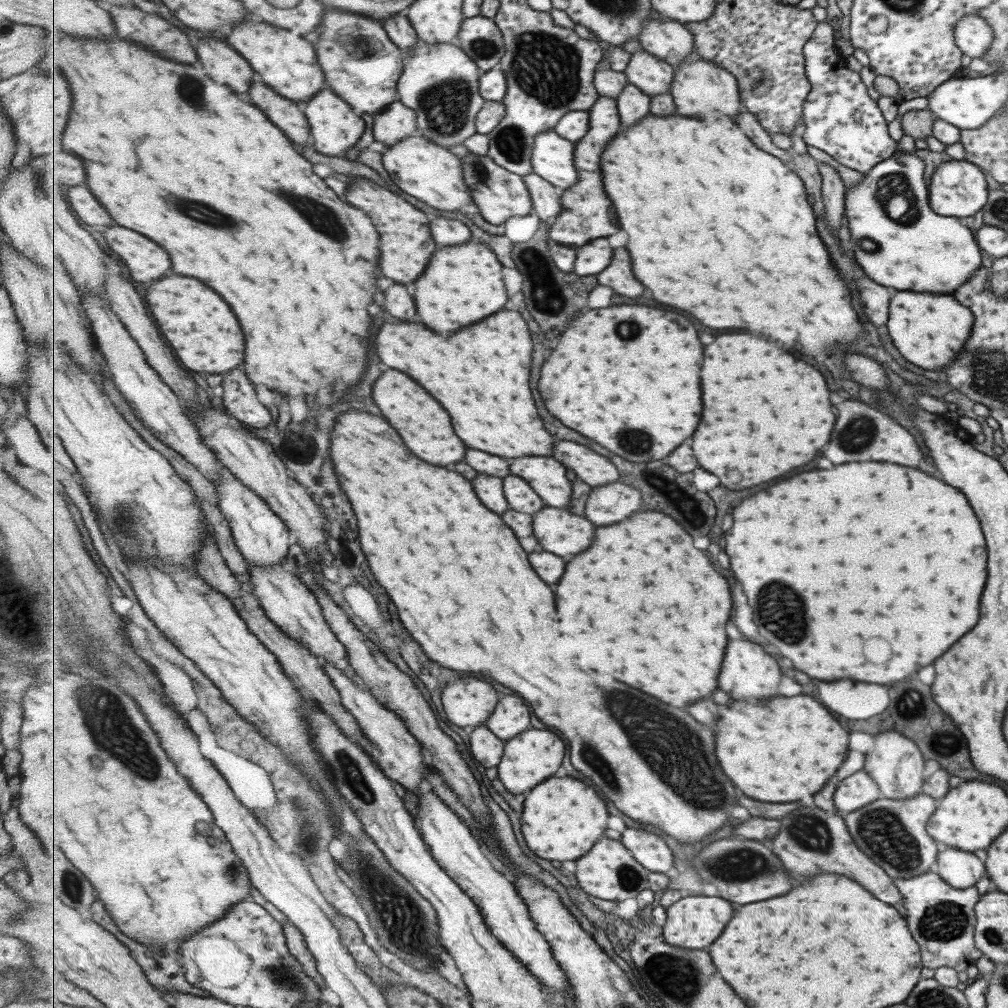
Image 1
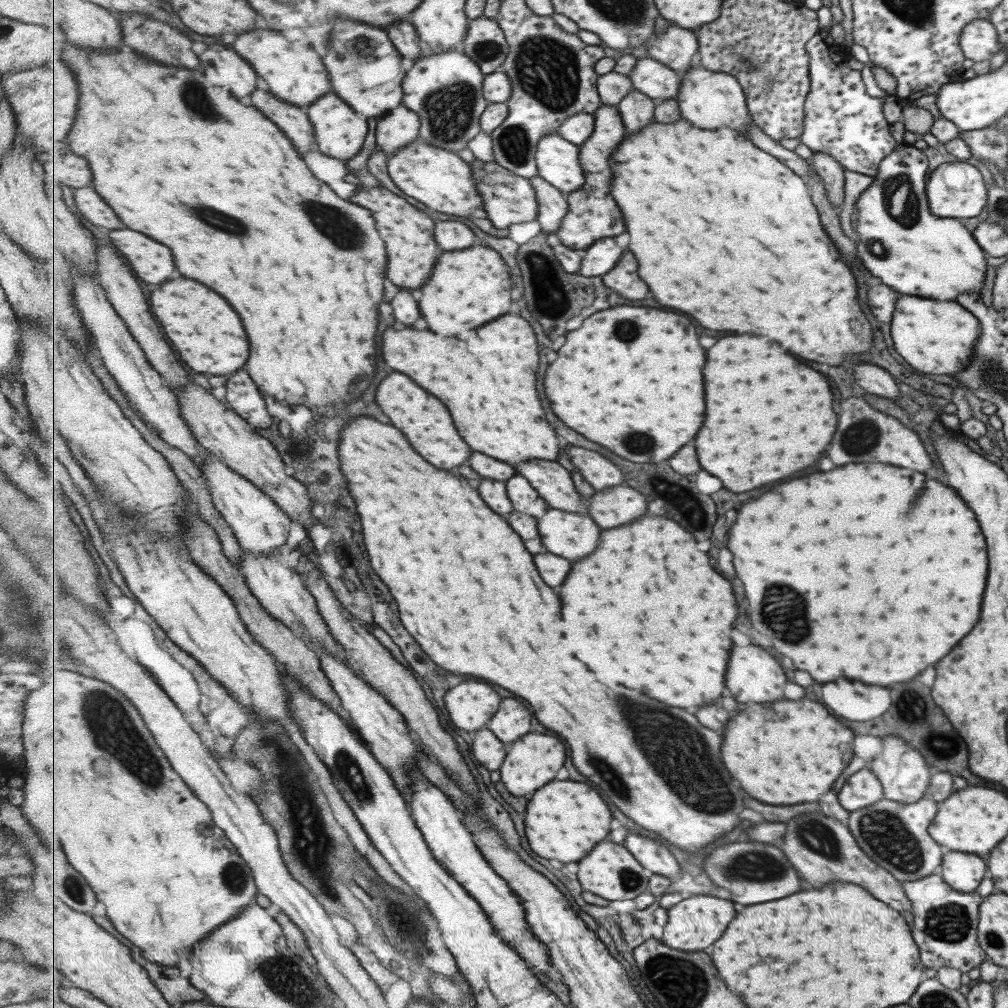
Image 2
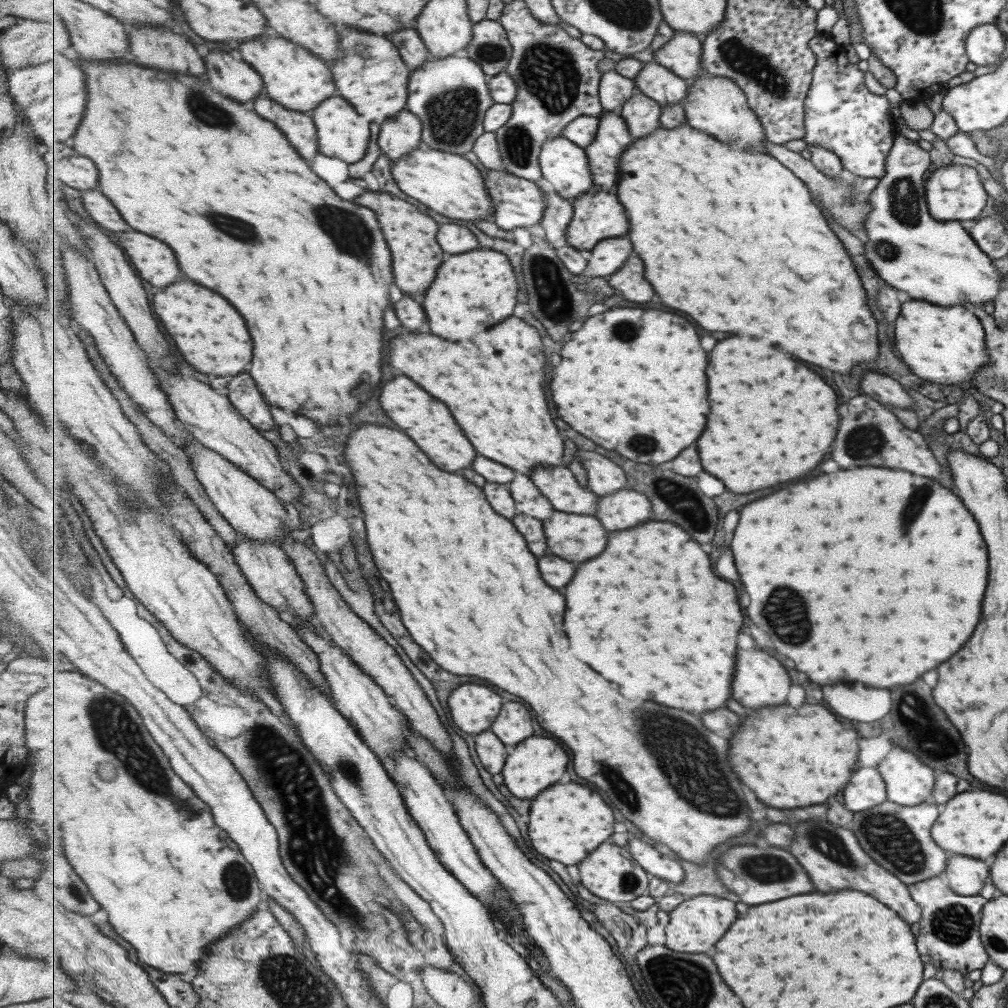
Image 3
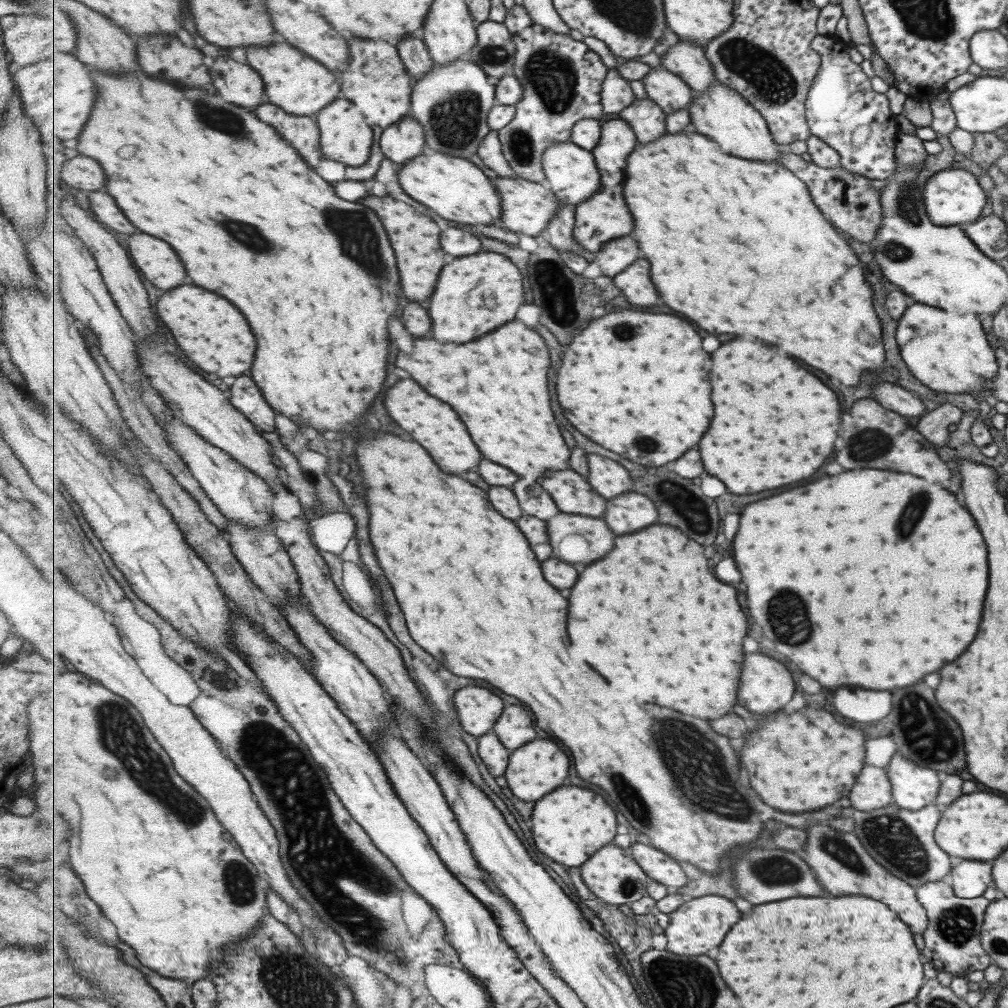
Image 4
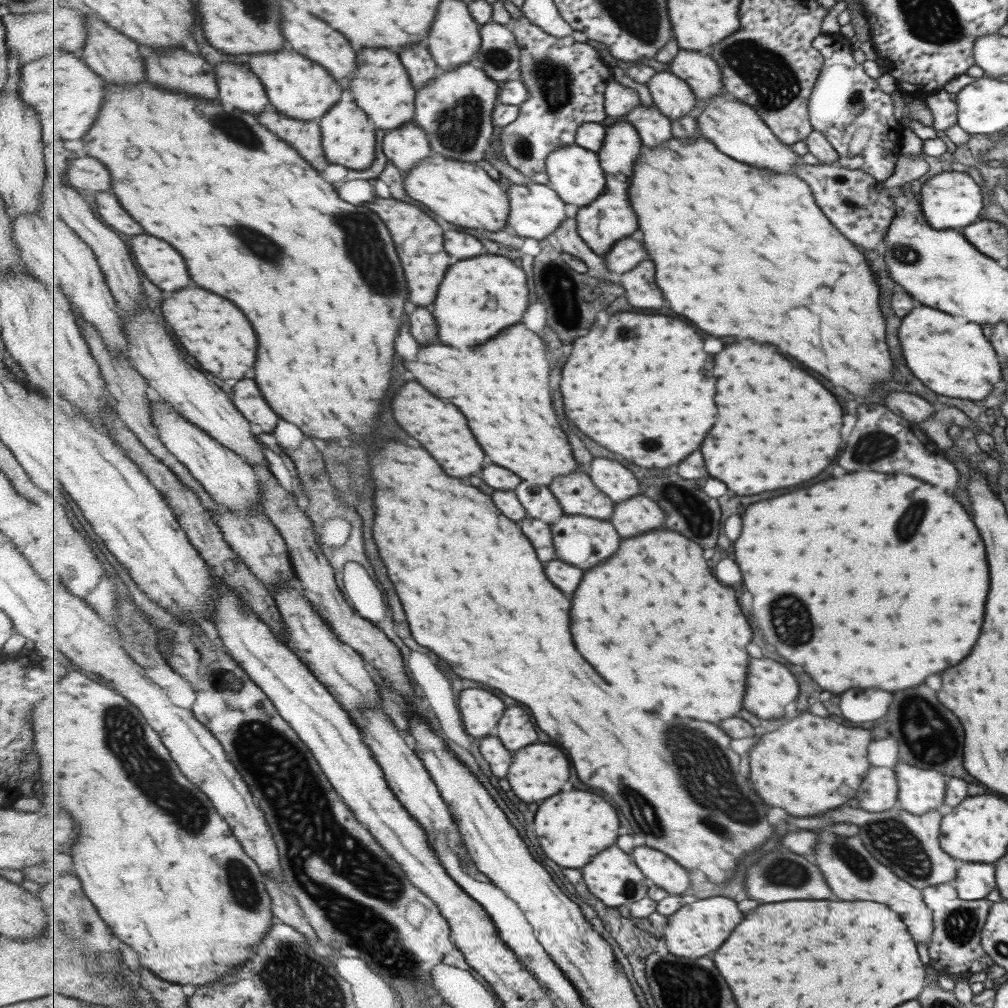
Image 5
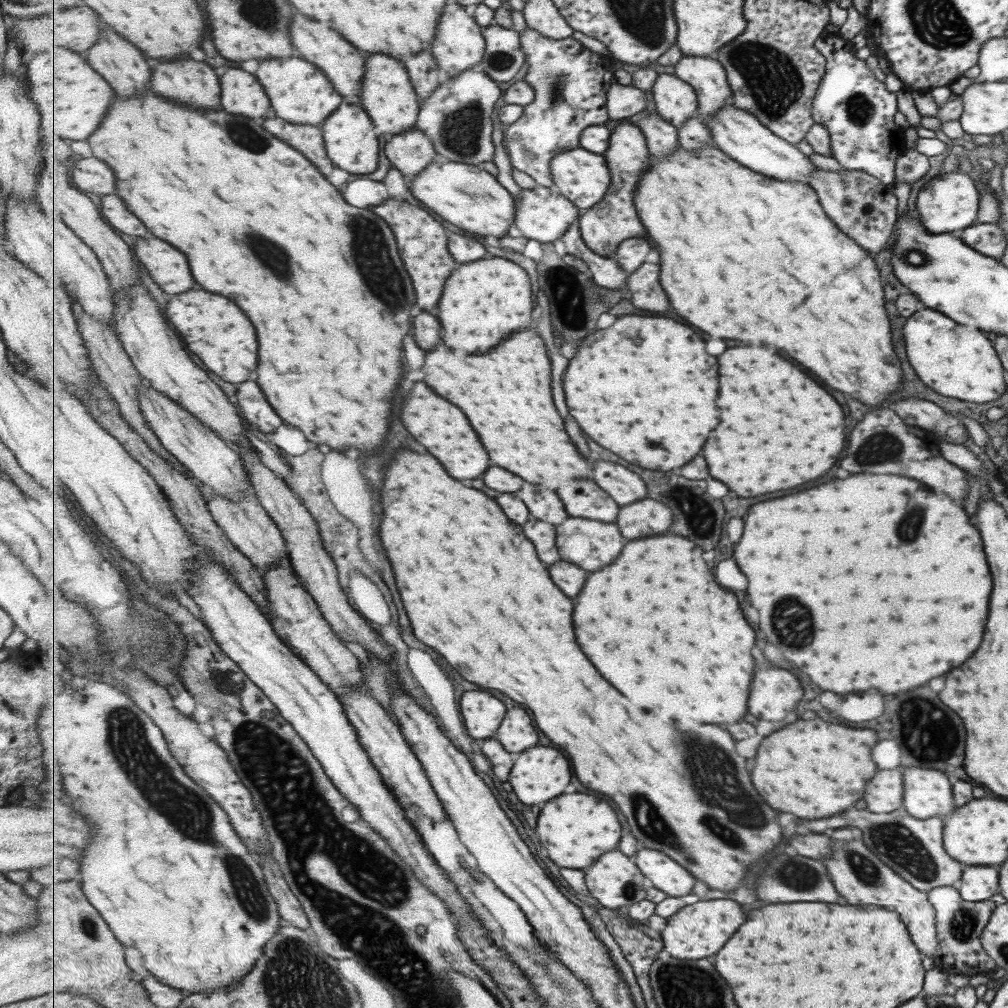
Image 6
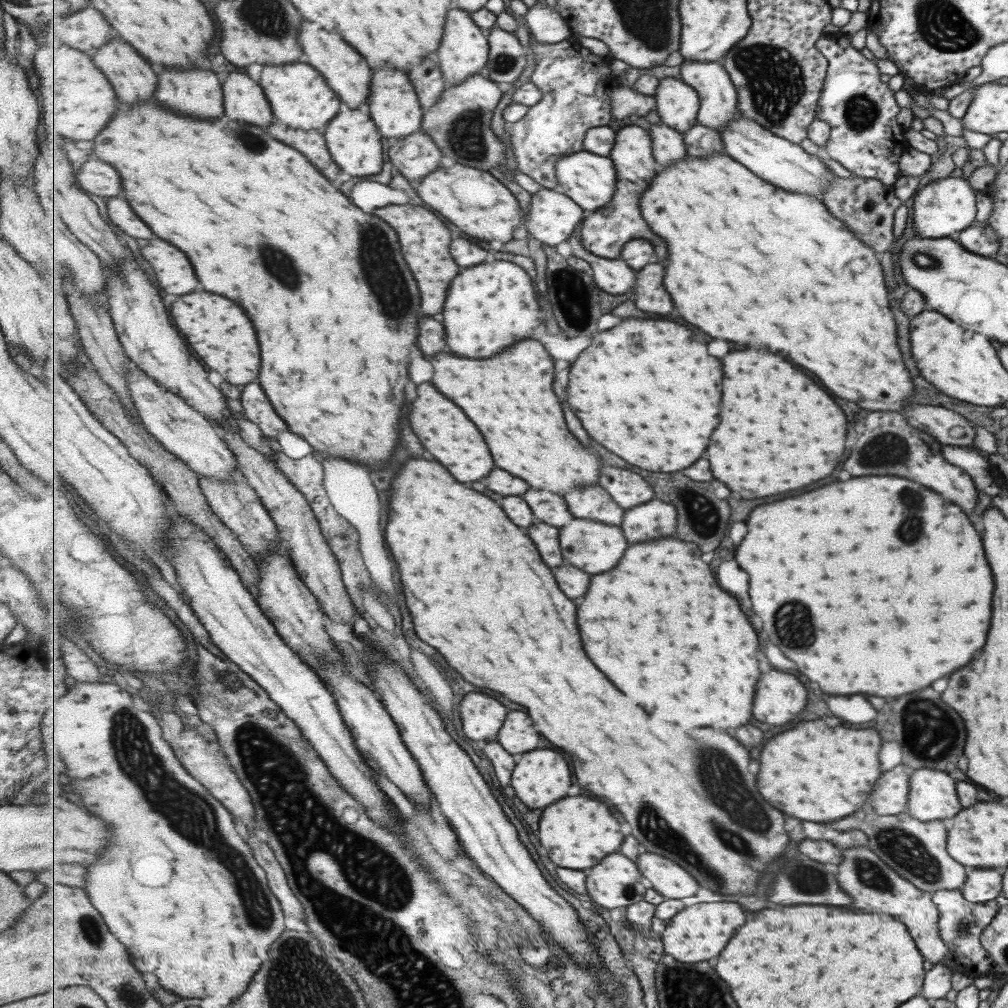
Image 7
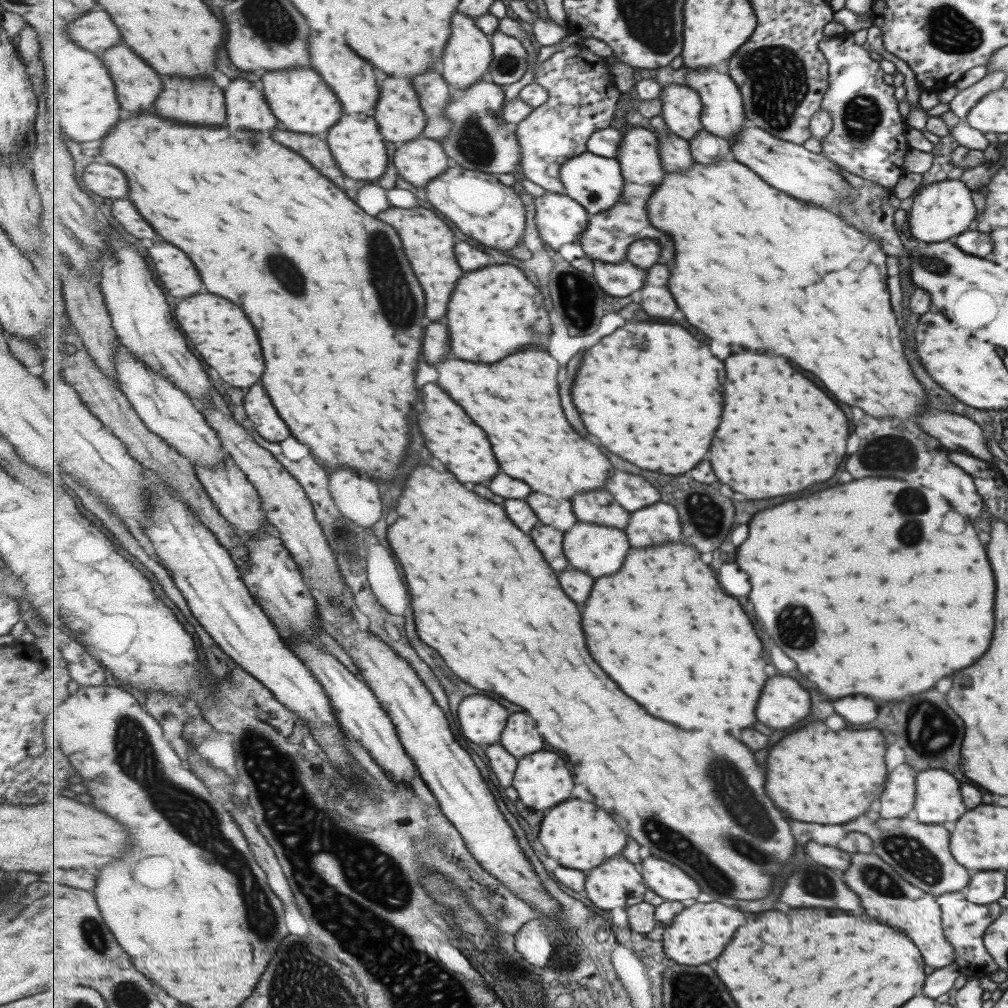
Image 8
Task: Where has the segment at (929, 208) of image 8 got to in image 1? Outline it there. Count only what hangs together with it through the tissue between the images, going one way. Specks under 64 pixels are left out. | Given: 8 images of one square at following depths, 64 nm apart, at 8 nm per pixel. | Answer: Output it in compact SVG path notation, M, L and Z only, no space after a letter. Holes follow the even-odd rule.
M965 159L941 162L930 176L927 188L928 202L935 214L955 218L973 216L979 212L987 200L988 188L983 173L977 165L967 162Z

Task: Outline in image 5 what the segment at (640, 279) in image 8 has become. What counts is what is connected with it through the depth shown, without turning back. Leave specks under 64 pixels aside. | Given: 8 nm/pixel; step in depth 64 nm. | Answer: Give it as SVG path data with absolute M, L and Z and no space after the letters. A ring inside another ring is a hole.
M576 217L567 218L562 225L559 226L559 230L555 230L555 237L557 242L561 244L561 248L564 252L573 254L577 258L582 258L589 268L597 270L597 278L599 280L605 280L605 282L621 282L621 276L619 274L613 274L613 271L609 269L605 257L598 255L585 241L578 231L578 222Z

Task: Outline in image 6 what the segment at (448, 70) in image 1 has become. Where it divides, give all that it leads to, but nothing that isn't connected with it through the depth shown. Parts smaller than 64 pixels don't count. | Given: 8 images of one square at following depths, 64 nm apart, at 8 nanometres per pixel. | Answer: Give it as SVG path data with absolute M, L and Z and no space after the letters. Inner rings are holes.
M475 69L455 78L446 76L442 85L427 100L422 100L417 128L434 142L437 152L453 162L483 164L495 160L493 118L502 104L504 86L490 75Z

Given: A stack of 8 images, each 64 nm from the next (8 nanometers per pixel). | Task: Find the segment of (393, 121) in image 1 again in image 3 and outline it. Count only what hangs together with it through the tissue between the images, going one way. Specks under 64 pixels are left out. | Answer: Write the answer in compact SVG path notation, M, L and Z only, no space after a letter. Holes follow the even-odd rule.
M408 109L381 125L378 143L392 161L401 160L422 144L423 122Z

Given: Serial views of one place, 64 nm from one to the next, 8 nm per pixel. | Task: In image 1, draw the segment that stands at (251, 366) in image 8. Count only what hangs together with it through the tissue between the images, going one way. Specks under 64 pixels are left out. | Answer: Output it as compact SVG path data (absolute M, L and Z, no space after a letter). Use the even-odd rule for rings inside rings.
M185 276L163 278L149 288L149 306L163 334L187 368L223 374L245 362L245 334L235 312L201 280Z

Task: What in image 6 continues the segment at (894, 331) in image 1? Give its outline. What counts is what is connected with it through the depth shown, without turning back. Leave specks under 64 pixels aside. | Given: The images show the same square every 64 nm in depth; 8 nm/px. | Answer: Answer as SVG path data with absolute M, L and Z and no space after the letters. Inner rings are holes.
M919 308L903 324L907 361L924 386L945 397L985 404L1005 392L1005 380L993 345L979 330L961 326L936 310Z

